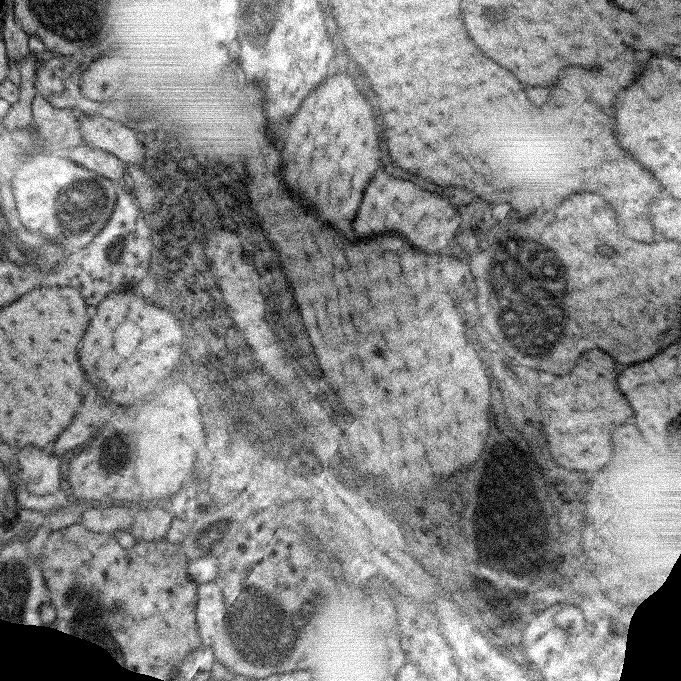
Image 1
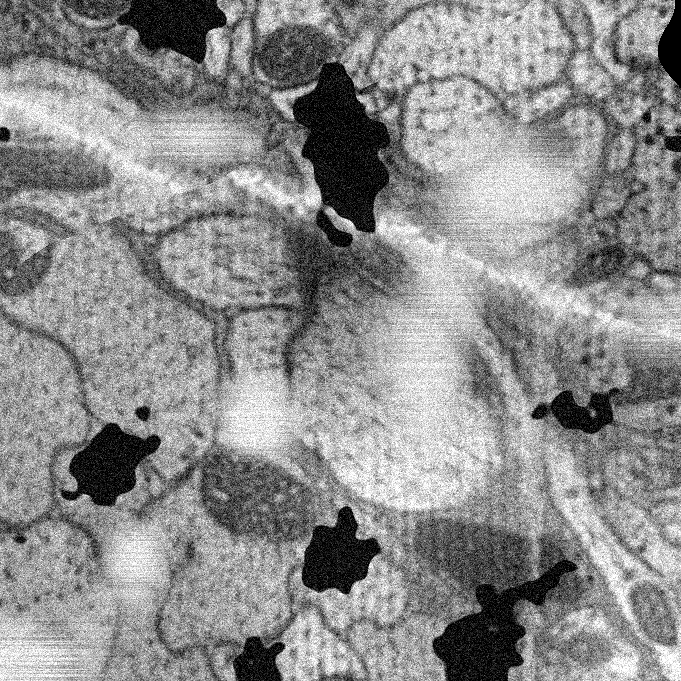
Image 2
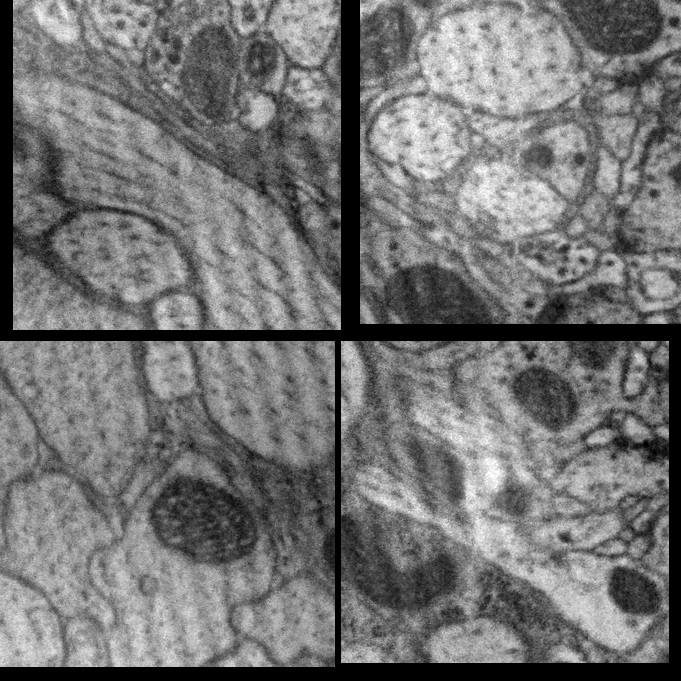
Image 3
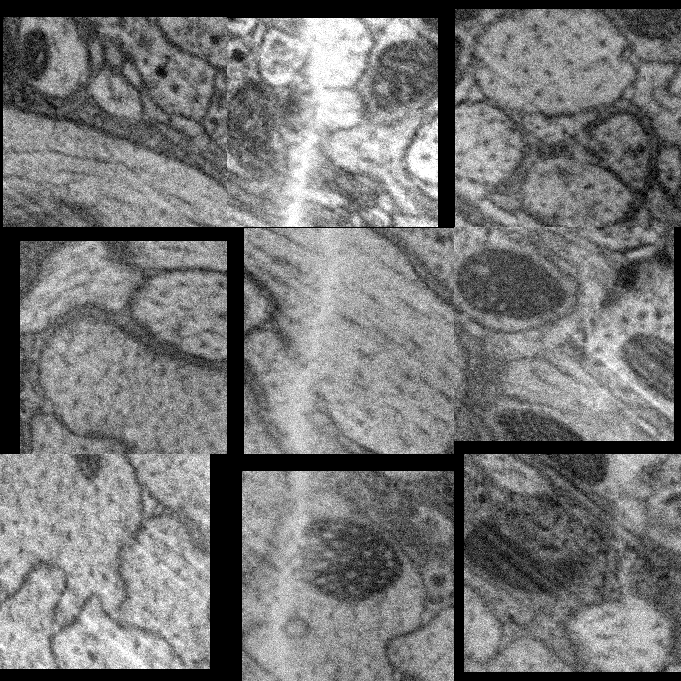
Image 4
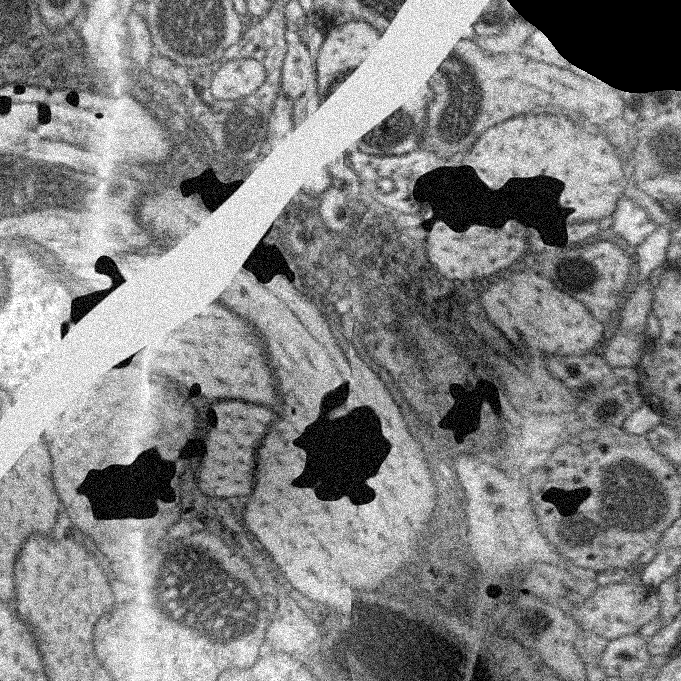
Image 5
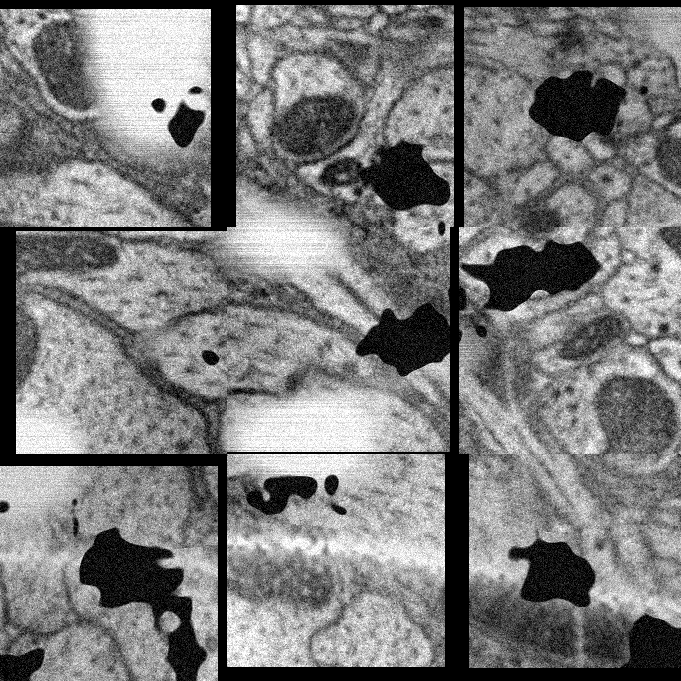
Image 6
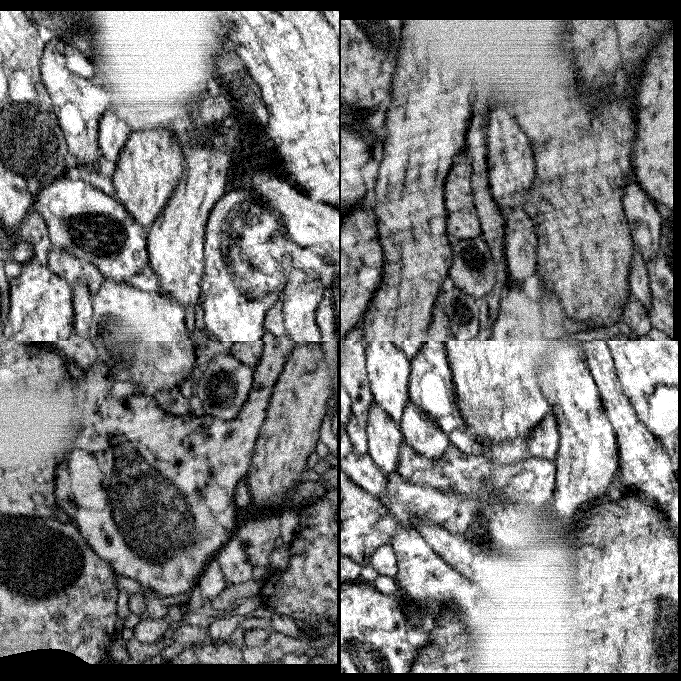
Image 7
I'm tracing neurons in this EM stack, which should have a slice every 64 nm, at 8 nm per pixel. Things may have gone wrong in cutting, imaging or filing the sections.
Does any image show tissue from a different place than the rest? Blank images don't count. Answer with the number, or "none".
7

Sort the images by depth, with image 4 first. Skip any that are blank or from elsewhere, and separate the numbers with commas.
4, 3, 5, 1, 2, 6

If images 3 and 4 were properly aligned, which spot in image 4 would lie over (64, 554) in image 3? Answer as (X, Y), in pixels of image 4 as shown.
(178, 591)

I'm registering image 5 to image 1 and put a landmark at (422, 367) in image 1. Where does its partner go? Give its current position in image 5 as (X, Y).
(327, 535)

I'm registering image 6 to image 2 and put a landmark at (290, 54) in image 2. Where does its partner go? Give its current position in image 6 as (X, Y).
(307, 130)

